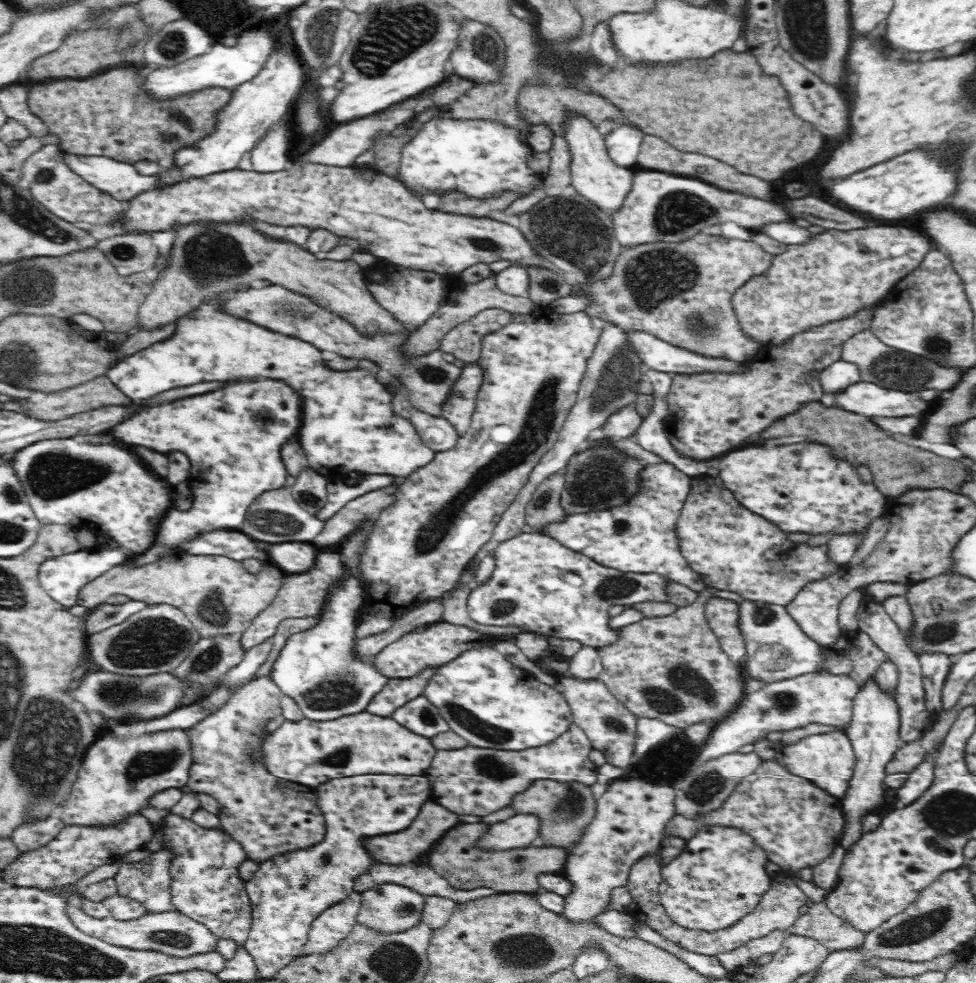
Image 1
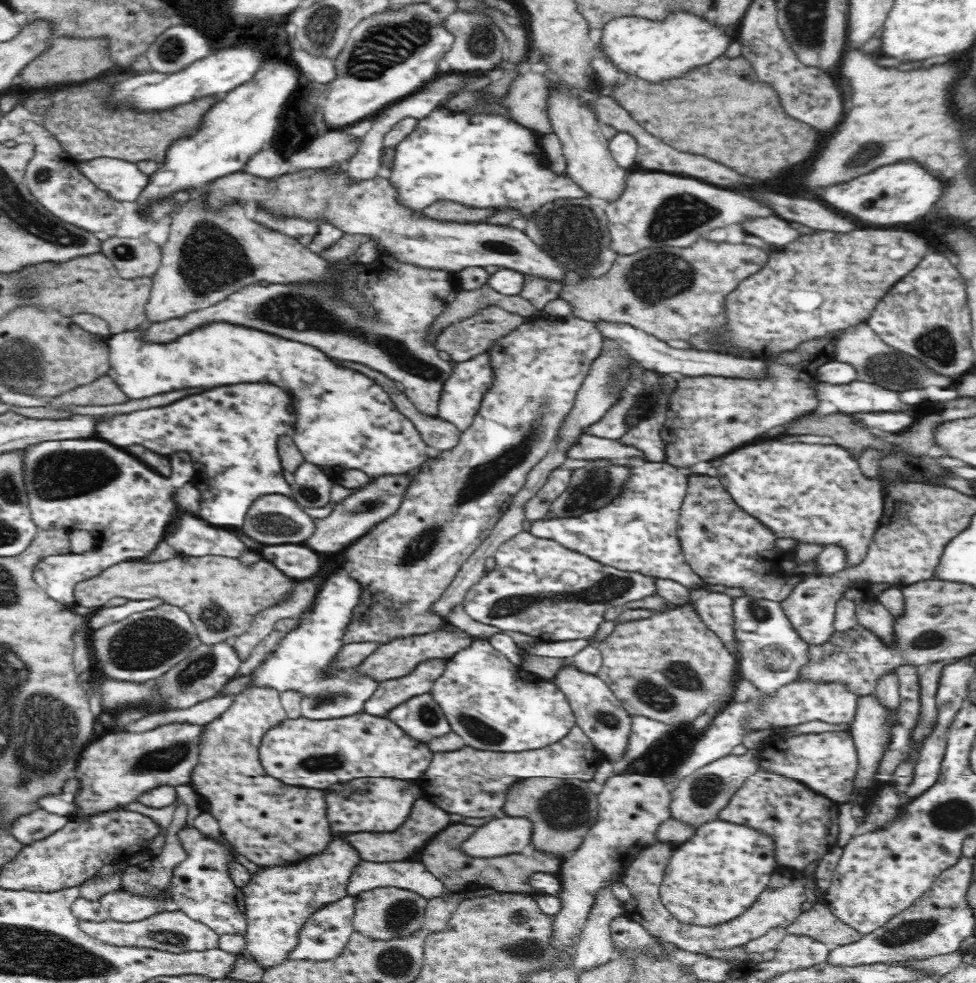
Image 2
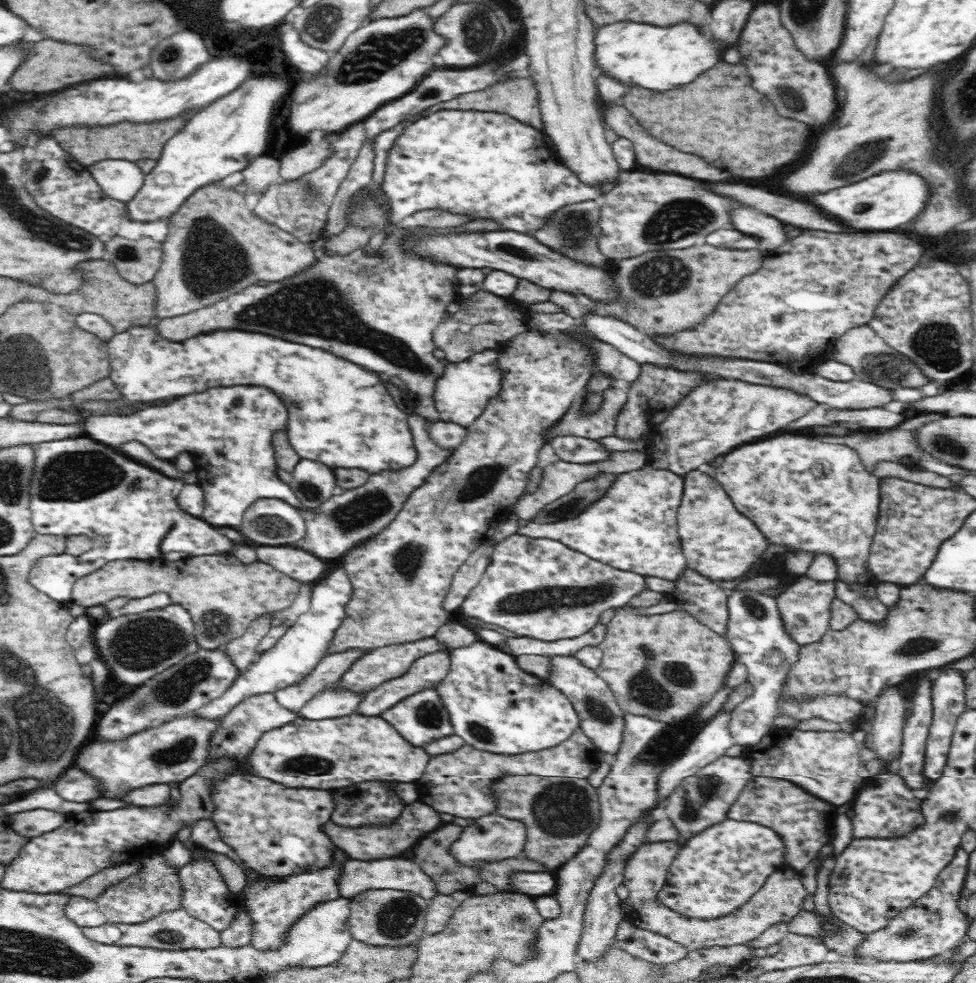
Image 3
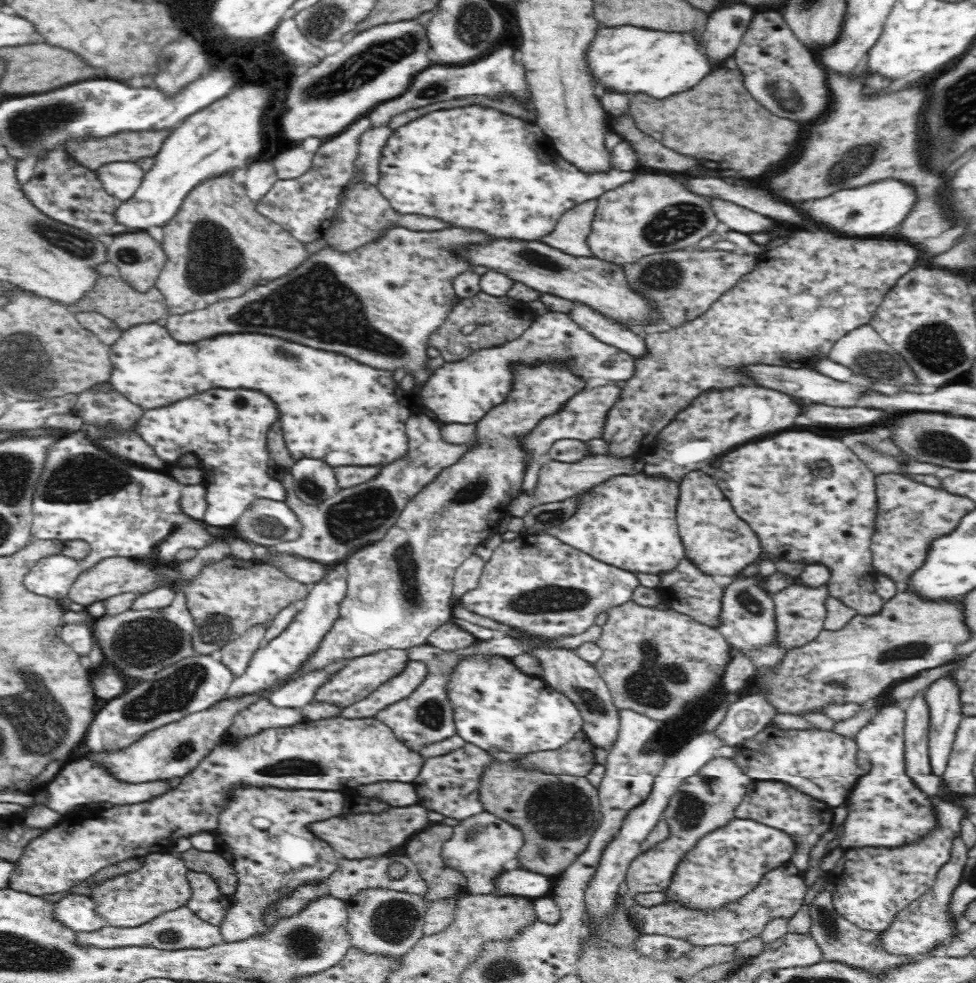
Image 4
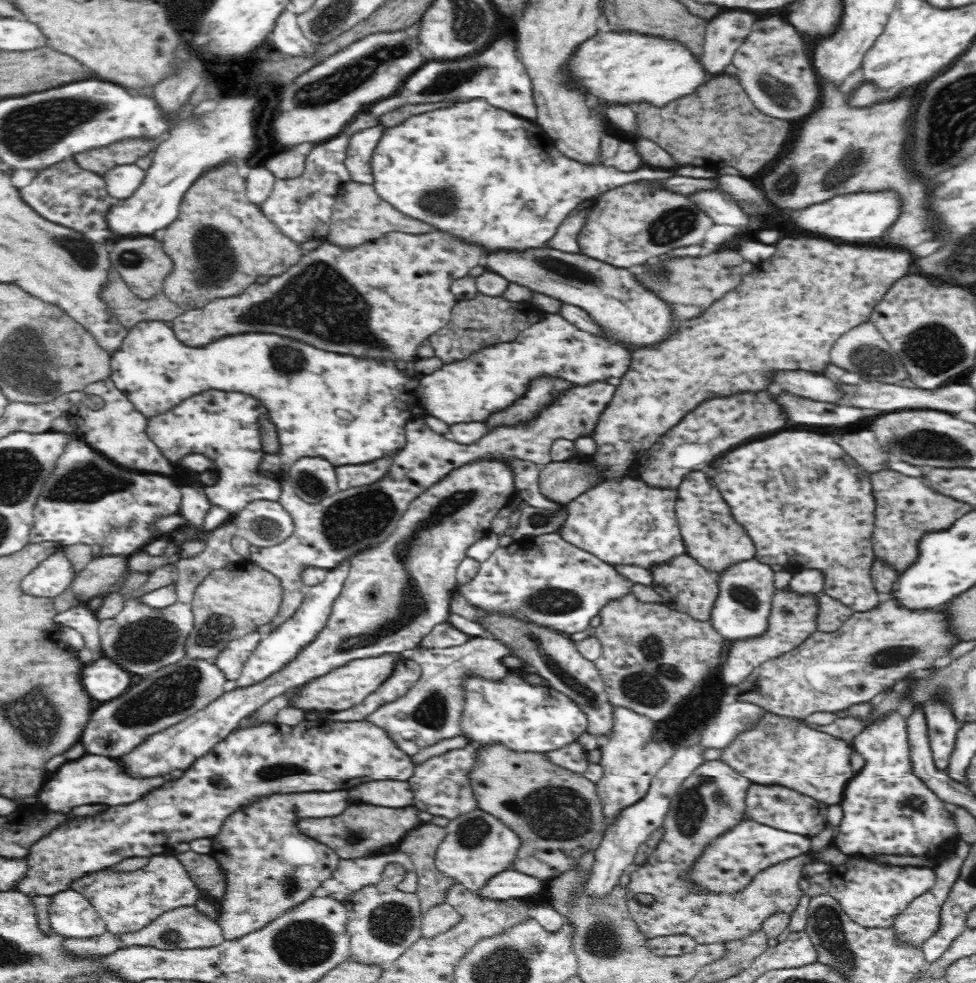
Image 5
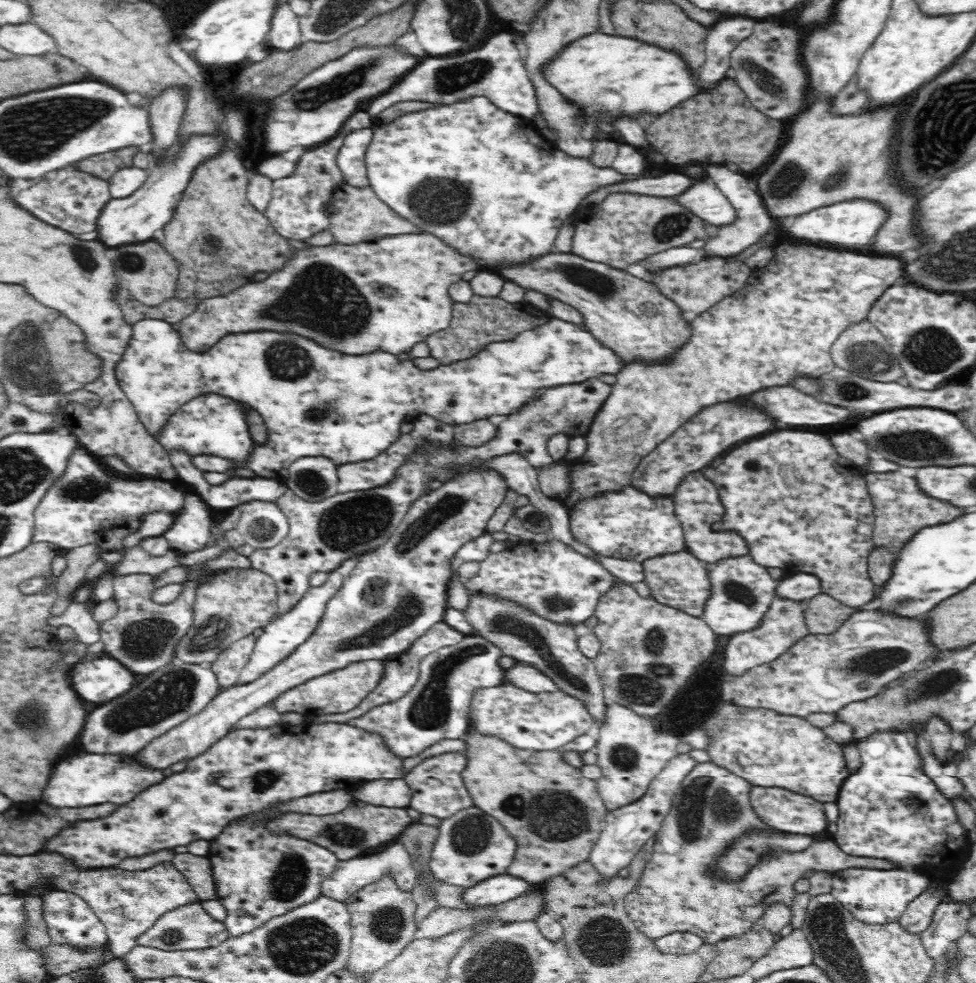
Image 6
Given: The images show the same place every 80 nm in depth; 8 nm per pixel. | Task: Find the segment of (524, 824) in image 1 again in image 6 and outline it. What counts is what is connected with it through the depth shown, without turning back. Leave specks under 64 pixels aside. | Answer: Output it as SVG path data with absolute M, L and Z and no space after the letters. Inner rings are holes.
M474 806L459 810L454 816L441 819L433 844L430 869L438 881L464 889L478 886L491 877L505 874L515 860L517 842L503 824Z

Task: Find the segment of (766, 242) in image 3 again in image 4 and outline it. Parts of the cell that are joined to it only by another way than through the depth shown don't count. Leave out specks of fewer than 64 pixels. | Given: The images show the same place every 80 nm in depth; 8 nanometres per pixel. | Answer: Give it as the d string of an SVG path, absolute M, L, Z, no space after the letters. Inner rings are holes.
M711 198L711 203L718 217L731 230L744 234L754 234L754 232L772 232L774 230L774 220L760 216L756 212L750 212L746 208L734 206L733 202L722 199Z

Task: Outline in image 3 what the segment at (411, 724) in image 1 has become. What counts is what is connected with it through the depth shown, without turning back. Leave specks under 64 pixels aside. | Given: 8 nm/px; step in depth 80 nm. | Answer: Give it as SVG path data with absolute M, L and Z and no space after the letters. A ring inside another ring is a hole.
M436 686L422 689L420 692L408 696L408 698L401 700L386 712L382 712L381 717L392 724L399 732L399 735L403 736L414 747L424 747L428 742L455 733L445 704L442 703L441 697L438 696Z

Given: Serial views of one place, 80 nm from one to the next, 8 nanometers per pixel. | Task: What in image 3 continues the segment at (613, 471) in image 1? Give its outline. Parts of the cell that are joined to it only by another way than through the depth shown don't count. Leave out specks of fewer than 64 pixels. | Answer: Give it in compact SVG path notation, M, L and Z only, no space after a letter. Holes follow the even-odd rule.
M596 472L594 478L576 482L576 486L568 494L547 504L533 521L538 524L548 524L578 516L583 509L607 492L618 475L615 472Z

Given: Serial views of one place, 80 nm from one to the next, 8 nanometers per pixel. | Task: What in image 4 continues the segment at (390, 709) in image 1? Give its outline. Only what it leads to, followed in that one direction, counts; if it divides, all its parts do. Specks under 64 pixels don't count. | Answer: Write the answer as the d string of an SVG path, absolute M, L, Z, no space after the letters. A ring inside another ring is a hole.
M411 660L405 664L402 672L387 680L374 692L369 693L366 698L345 707L341 716L348 719L374 717L377 712L388 705L410 696L410 693L422 684L422 676L427 676L428 673L425 662Z

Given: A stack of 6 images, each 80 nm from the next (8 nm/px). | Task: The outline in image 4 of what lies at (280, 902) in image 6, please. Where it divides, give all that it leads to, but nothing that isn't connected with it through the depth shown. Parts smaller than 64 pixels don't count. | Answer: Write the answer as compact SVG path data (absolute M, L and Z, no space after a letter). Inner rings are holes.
M242 784L229 793L229 803L218 816L215 832L224 850L220 854L234 866L238 876L238 888L231 896L231 907L220 926L224 943L244 941L260 934L264 930L262 912L298 886L325 881L337 870L339 860L334 856L334 849L309 830L309 824L338 816L344 802L342 791L286 791ZM254 818L270 820L268 828L256 828Z

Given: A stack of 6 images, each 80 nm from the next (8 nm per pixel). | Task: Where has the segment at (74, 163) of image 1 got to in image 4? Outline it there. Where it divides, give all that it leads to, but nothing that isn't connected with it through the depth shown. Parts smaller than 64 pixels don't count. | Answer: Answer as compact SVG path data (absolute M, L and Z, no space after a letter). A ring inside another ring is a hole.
M122 161L102 164L95 174L108 195L125 201L136 193L144 172L137 163Z

